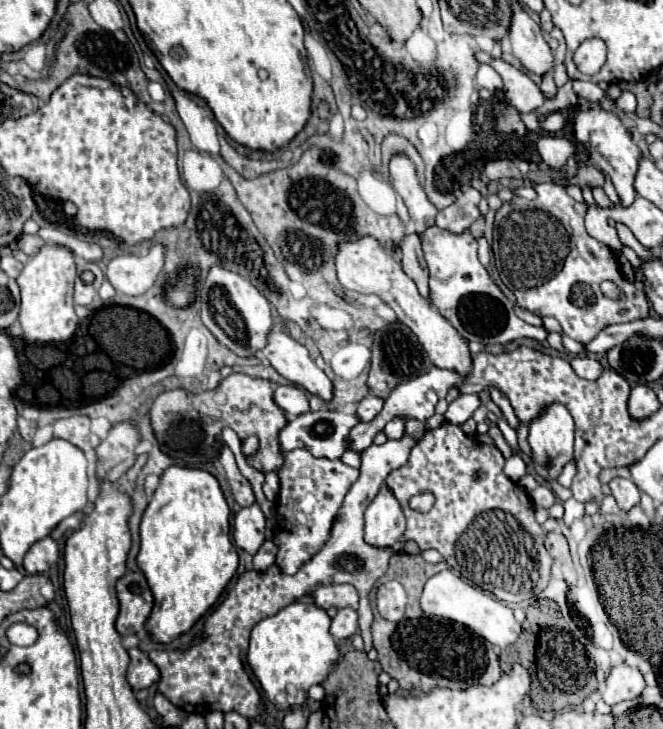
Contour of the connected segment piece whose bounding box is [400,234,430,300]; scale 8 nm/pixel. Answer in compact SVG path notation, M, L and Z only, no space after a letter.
M408 234L404 238L400 250L402 250L402 268L404 268L406 276L410 280L414 280L414 284L418 286L418 292L422 294L422 298L428 300L428 294L430 294L428 270L426 270L426 262L424 262L424 256L422 256L418 234Z

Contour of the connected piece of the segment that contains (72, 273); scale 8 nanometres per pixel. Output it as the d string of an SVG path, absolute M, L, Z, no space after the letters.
M46 244L36 256L28 260L22 274L18 276L18 286L22 294L20 306L20 324L24 330L24 340L36 344L50 342L68 342L78 328L78 316L74 312L74 280L76 280L76 262L74 254L66 248Z

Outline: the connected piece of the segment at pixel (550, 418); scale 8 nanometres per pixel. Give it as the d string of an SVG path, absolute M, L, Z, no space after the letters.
M550 404L546 410L528 426L528 444L532 448L532 466L546 480L556 478L566 462L574 454L574 420L562 404Z

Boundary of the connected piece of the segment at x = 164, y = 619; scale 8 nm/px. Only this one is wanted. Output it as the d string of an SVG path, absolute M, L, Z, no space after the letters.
M170 466L164 472L164 476L160 478L160 486L156 488L156 492L154 492L148 508L142 514L142 522L140 522L140 552L138 552L136 562L138 562L140 570L144 572L144 576L148 580L148 586L152 590L152 596L154 596L154 608L152 608L152 612L148 616L148 622L146 622L148 634L158 644L170 644L178 636L186 634L218 602L220 594L224 592L226 584L232 580L232 576L236 574L238 568L238 554L230 538L230 510L228 510L228 504L226 504L226 498L222 494L222 490L220 490L220 484L218 484L218 480L212 474L208 474L204 470L186 470L186 468L176 468L176 466Z

